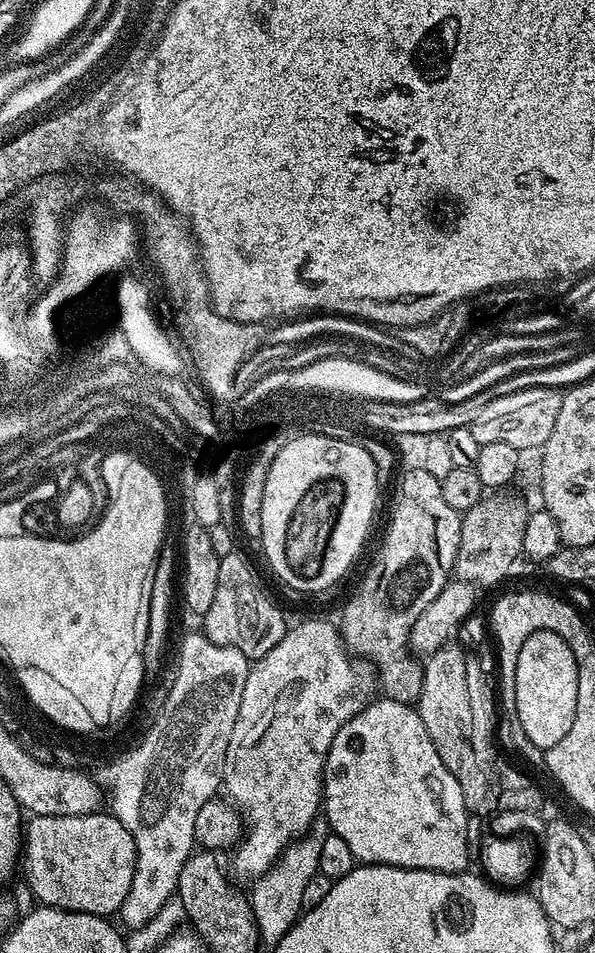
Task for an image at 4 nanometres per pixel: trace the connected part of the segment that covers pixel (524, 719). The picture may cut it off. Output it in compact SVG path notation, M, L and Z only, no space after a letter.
M535 632L522 644L514 675L517 690L517 716L526 737L543 750L562 742L574 726L574 710L578 706L578 667L570 646L553 632Z

